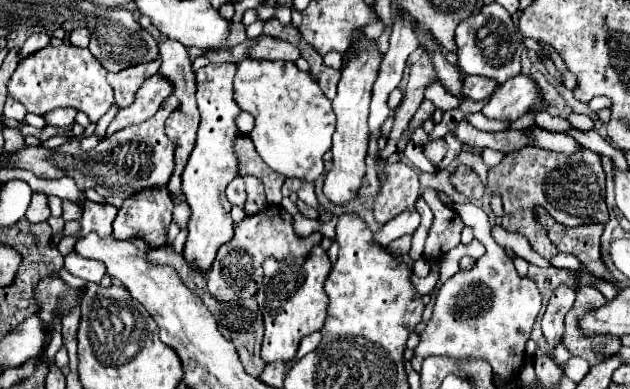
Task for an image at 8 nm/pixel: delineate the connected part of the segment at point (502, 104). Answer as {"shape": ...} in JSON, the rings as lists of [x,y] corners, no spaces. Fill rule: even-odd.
{"shape":[[[518,74],[516,78],[508,80],[488,100],[482,114],[490,120],[508,120],[514,122],[516,118],[524,116],[528,106],[538,98],[538,86],[530,76]]]}

